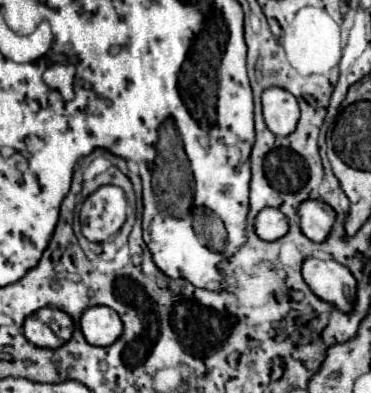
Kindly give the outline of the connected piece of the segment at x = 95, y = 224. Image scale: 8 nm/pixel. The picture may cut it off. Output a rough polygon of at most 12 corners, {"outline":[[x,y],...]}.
{"outline":[[103,185],[81,207],[81,231],[107,241],[121,229],[125,193]]}

